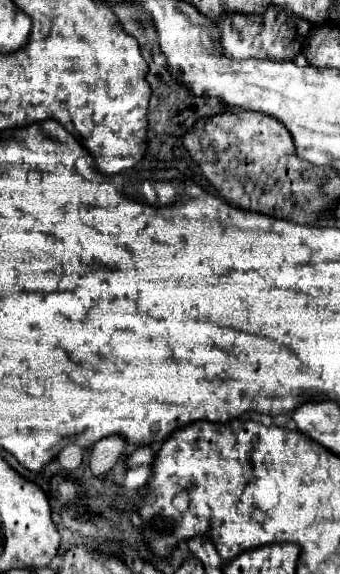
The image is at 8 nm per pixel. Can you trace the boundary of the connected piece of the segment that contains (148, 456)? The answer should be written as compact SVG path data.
M143 445L143 449L133 449L127 455L127 467L135 467L135 465L151 465L155 459L155 449L151 445Z

